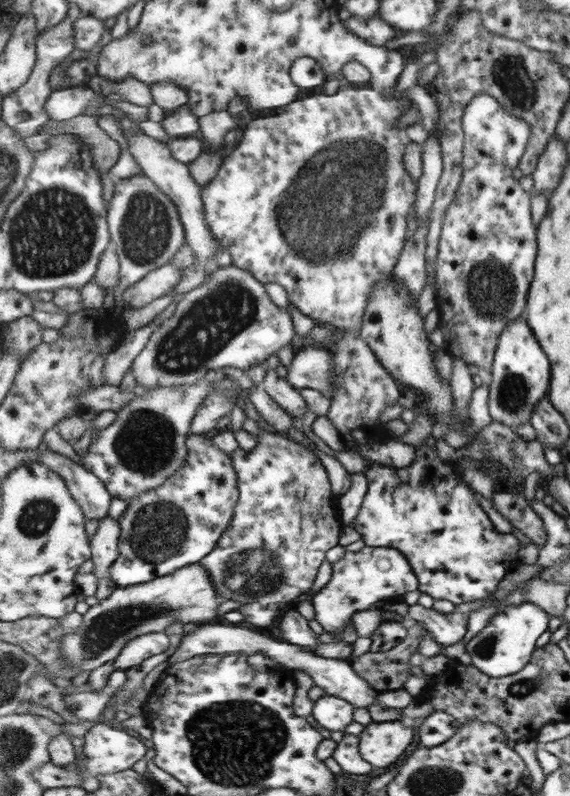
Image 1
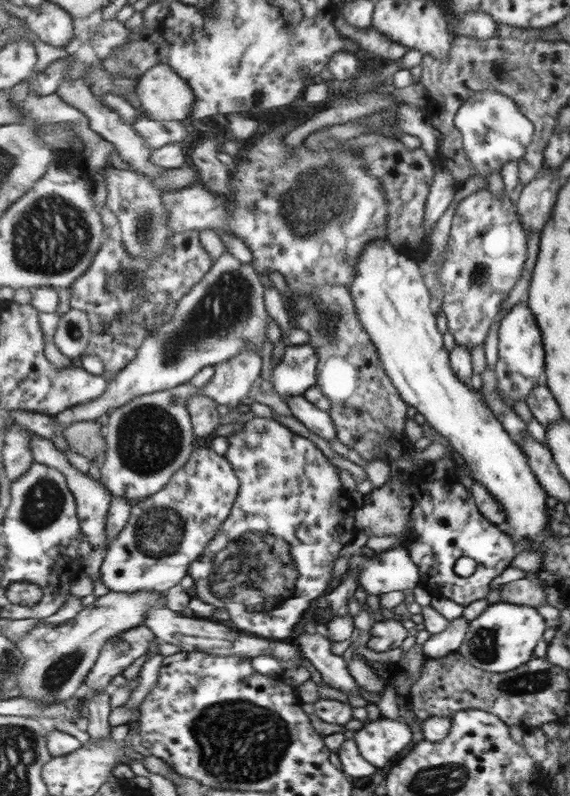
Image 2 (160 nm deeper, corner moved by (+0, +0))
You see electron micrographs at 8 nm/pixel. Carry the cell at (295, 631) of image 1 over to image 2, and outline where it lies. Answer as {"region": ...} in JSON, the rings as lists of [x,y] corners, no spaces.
{"region":[[[318,633],[301,634],[298,639],[299,648],[304,656],[318,670],[323,682],[331,687],[342,689],[344,692],[360,694],[360,686],[349,674],[347,662],[341,656],[331,652],[333,642]]]}

